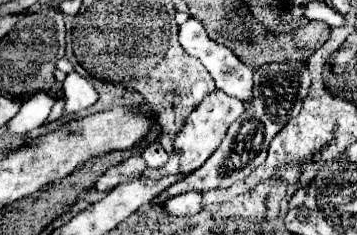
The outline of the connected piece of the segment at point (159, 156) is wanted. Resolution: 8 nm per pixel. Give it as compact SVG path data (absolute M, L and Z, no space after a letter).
M154 140L154 142L150 142L150 144L146 144L144 148L142 148L142 158L146 160L146 164L148 166L152 166L152 168L156 168L156 166L162 166L162 164L166 164L166 160L168 160L168 156L166 156L166 152L162 150L162 146L160 146L160 142L158 140Z

